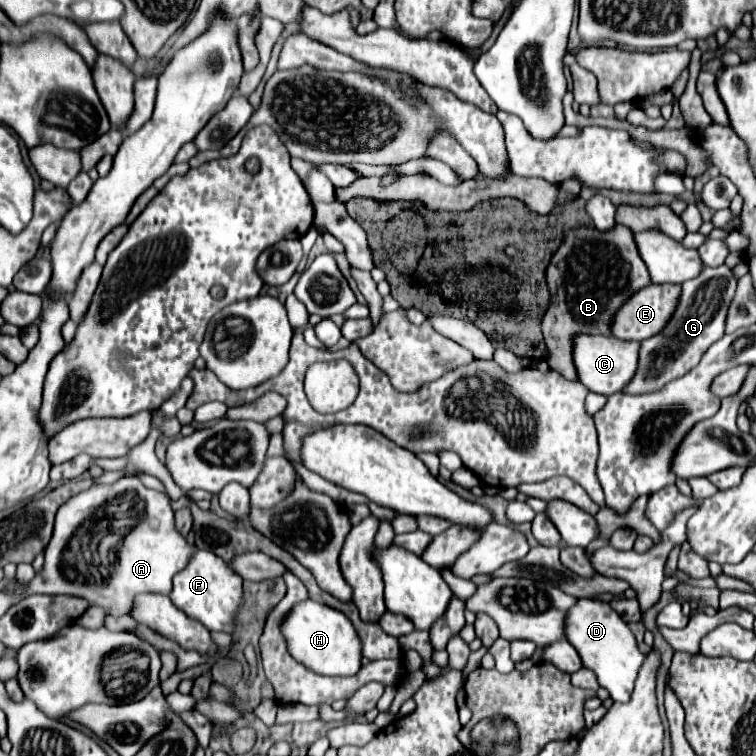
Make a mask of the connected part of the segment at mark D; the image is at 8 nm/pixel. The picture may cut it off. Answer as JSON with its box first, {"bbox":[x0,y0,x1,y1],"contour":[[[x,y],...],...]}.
{"bbox":[567,599,645,703],"contour":[[[579,599],[577,605],[573,605],[567,613],[567,639],[581,655],[583,665],[597,675],[599,685],[609,691],[611,699],[617,703],[627,703],[627,699],[631,699],[639,669],[645,661],[645,653],[639,651],[629,625],[615,615],[609,603]]]}

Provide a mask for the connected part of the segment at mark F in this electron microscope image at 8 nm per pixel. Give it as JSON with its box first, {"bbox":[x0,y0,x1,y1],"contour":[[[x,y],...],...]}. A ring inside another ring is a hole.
{"bbox":[169,551,243,635],"contour":[[[195,551],[191,563],[175,575],[169,597],[187,617],[197,619],[209,631],[223,631],[231,635],[237,629],[237,615],[243,607],[243,579],[231,571],[223,559],[211,555],[211,551]]]}

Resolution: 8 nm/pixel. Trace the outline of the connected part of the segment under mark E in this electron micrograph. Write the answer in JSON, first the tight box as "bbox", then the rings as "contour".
{"bbox":[611,285,681,341],"contour":[[[649,285],[635,293],[615,315],[615,323],[611,327],[613,335],[623,341],[643,341],[651,335],[659,335],[663,327],[667,327],[667,319],[675,313],[675,307],[679,305],[681,285]]]}

